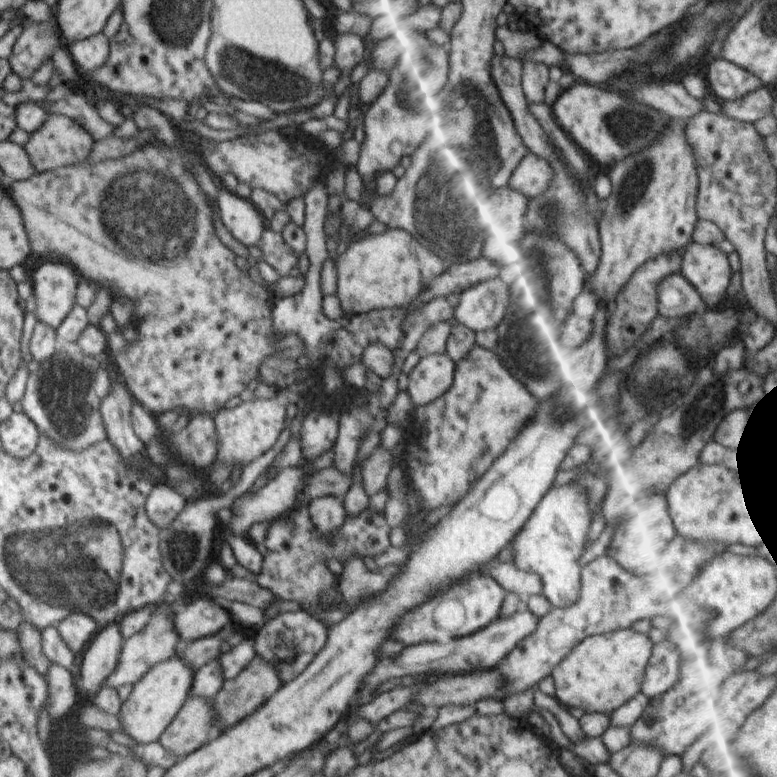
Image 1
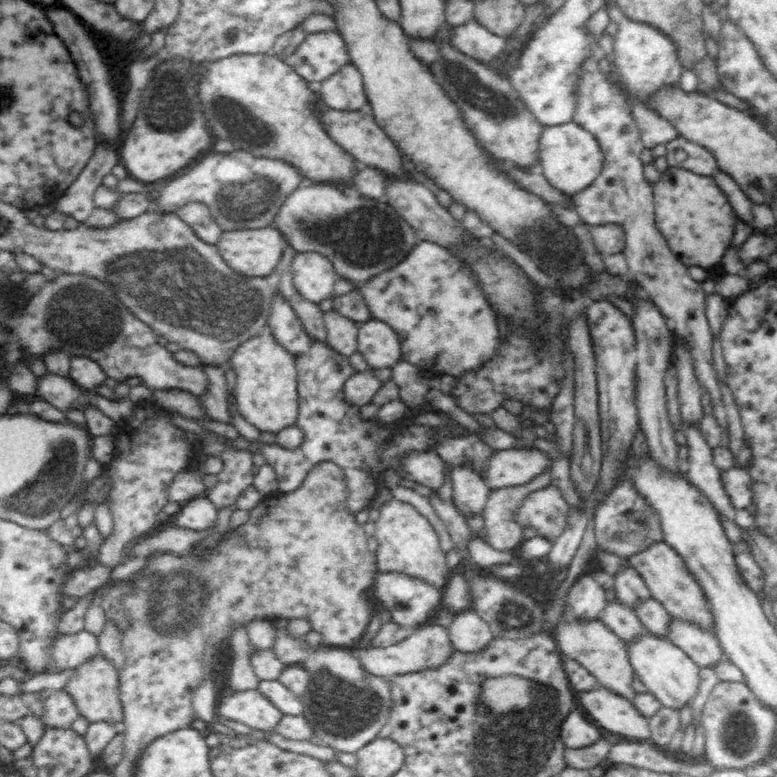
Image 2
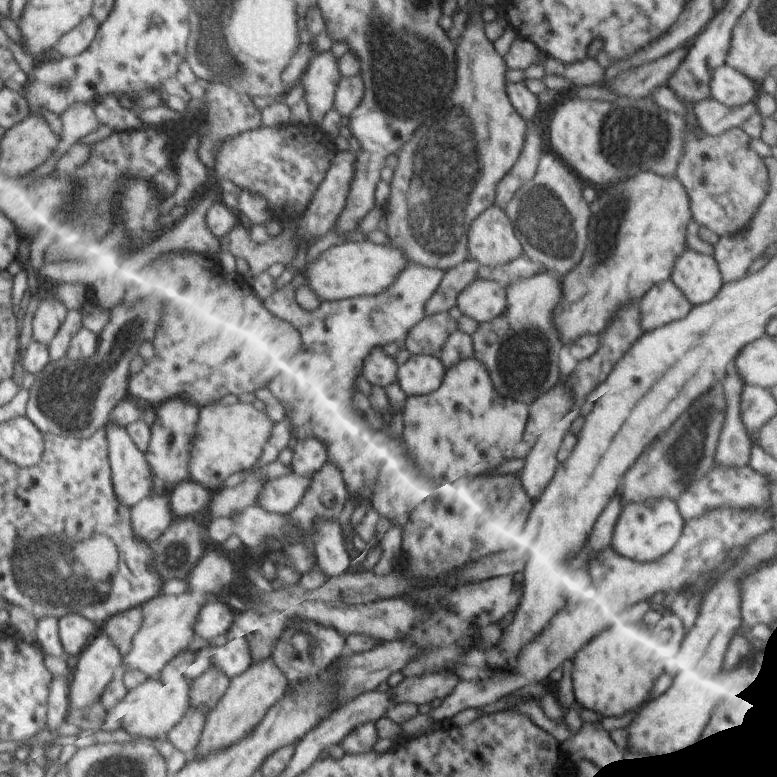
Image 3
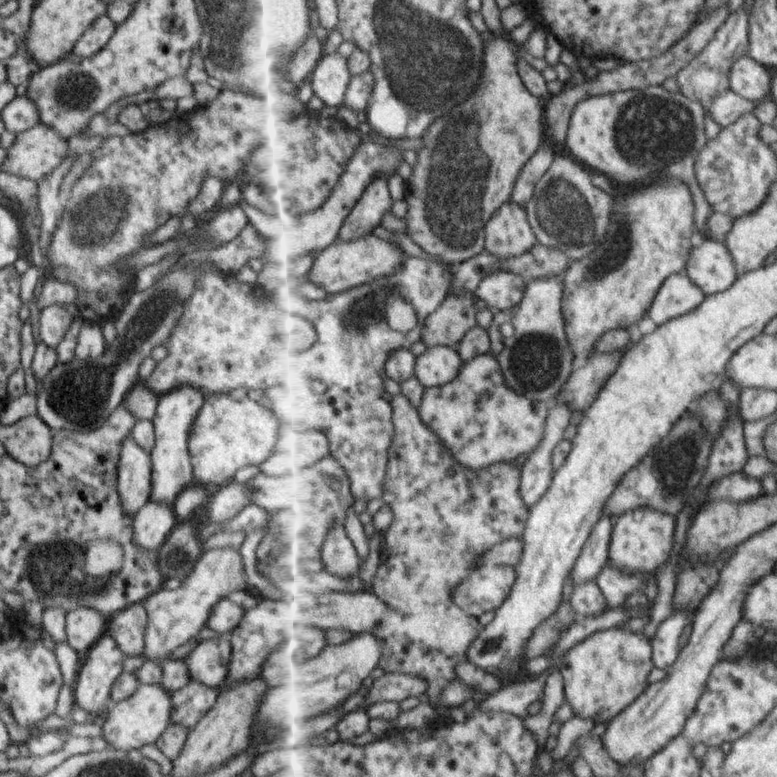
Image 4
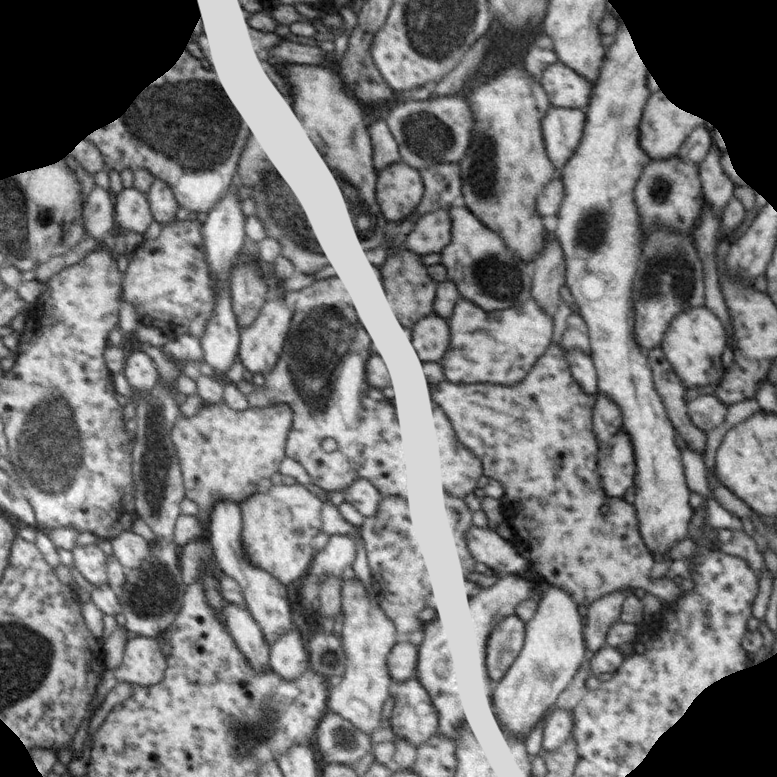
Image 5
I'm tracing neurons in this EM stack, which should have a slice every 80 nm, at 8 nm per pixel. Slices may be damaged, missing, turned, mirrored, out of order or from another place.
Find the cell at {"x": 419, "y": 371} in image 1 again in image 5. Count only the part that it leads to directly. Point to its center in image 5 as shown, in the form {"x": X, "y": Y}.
{"x": 431, "y": 334}

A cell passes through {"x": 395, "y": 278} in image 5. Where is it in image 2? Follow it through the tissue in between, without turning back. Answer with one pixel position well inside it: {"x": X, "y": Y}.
{"x": 342, "y": 334}

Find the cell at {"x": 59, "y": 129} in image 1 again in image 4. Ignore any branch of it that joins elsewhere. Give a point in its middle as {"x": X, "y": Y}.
{"x": 35, "y": 153}

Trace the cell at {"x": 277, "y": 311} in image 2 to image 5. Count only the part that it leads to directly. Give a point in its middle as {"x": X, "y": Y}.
{"x": 321, "y": 376}

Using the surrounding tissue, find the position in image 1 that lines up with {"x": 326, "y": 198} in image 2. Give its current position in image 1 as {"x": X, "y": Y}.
{"x": 566, "y": 293}

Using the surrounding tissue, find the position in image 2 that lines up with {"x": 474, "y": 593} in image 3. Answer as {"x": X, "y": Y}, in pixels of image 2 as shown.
{"x": 603, "y": 346}

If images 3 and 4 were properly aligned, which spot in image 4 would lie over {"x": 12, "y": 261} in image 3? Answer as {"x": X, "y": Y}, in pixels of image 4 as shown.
{"x": 16, "y": 259}

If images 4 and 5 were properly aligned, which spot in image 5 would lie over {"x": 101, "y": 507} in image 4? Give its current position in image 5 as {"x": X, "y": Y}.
{"x": 234, "y": 668}

